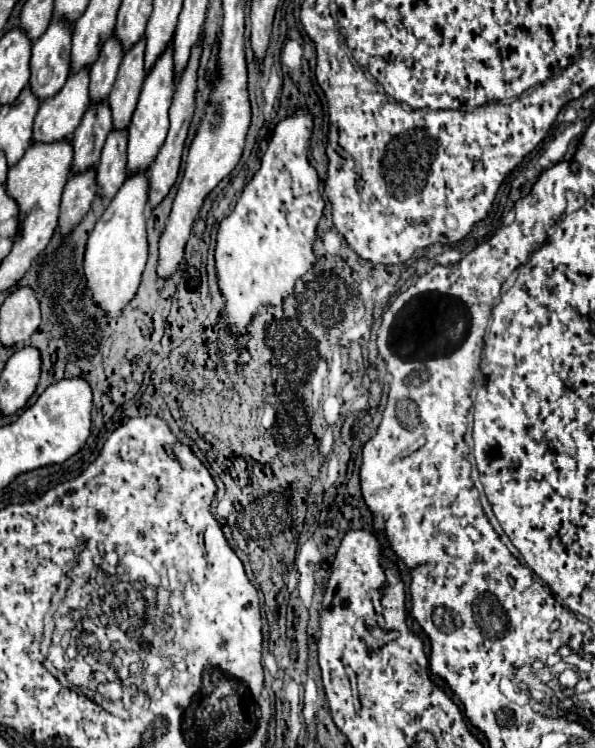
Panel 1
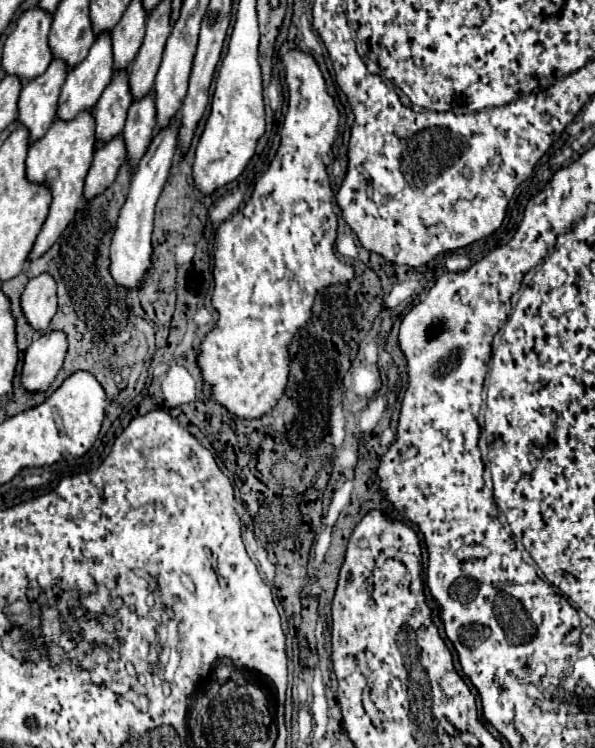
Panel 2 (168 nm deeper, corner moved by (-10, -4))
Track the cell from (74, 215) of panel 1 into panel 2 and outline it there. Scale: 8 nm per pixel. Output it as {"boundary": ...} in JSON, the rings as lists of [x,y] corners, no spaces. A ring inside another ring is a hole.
{"boundary":[[[115,136],[109,142],[97,146],[93,166],[85,180],[85,198],[93,198],[101,194],[117,176],[119,168],[127,160],[127,150],[123,144],[123,136]]]}

